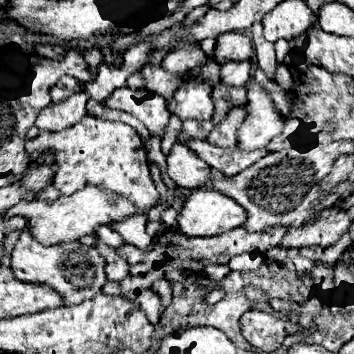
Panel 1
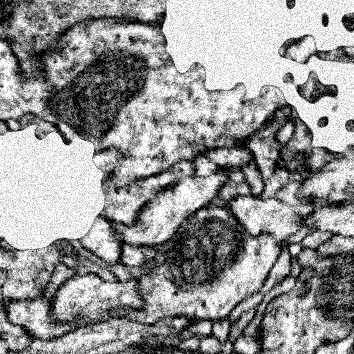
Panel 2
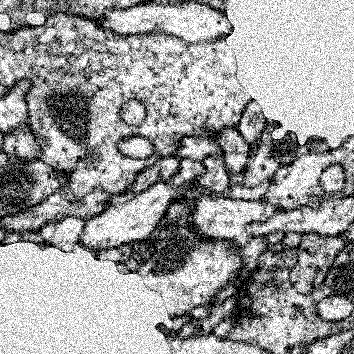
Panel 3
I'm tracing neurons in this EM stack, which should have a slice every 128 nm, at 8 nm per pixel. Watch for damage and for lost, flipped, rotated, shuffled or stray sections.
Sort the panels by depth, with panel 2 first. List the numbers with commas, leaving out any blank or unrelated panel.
2, 3, 1

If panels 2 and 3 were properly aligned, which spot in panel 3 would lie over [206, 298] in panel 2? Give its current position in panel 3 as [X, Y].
[186, 283]

